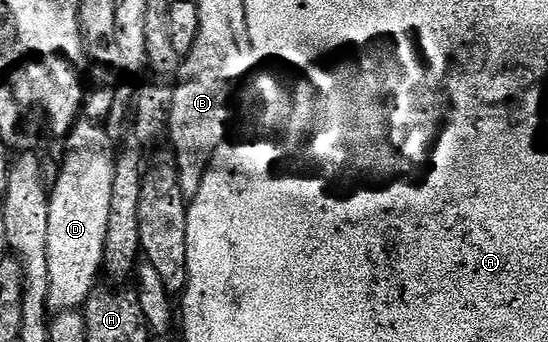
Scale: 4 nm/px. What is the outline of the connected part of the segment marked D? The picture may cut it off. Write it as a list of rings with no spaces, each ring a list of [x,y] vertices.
[[[80,119],[65,137],[67,157],[59,168],[59,177],[55,180],[55,188],[50,189],[49,199],[49,294],[48,309],[55,312],[79,310],[86,305],[91,293],[97,287],[95,279],[101,276],[103,267],[103,251],[105,250],[105,234],[109,225],[109,210],[113,195],[113,178],[117,157],[113,141],[109,138],[106,127],[102,123]]]

